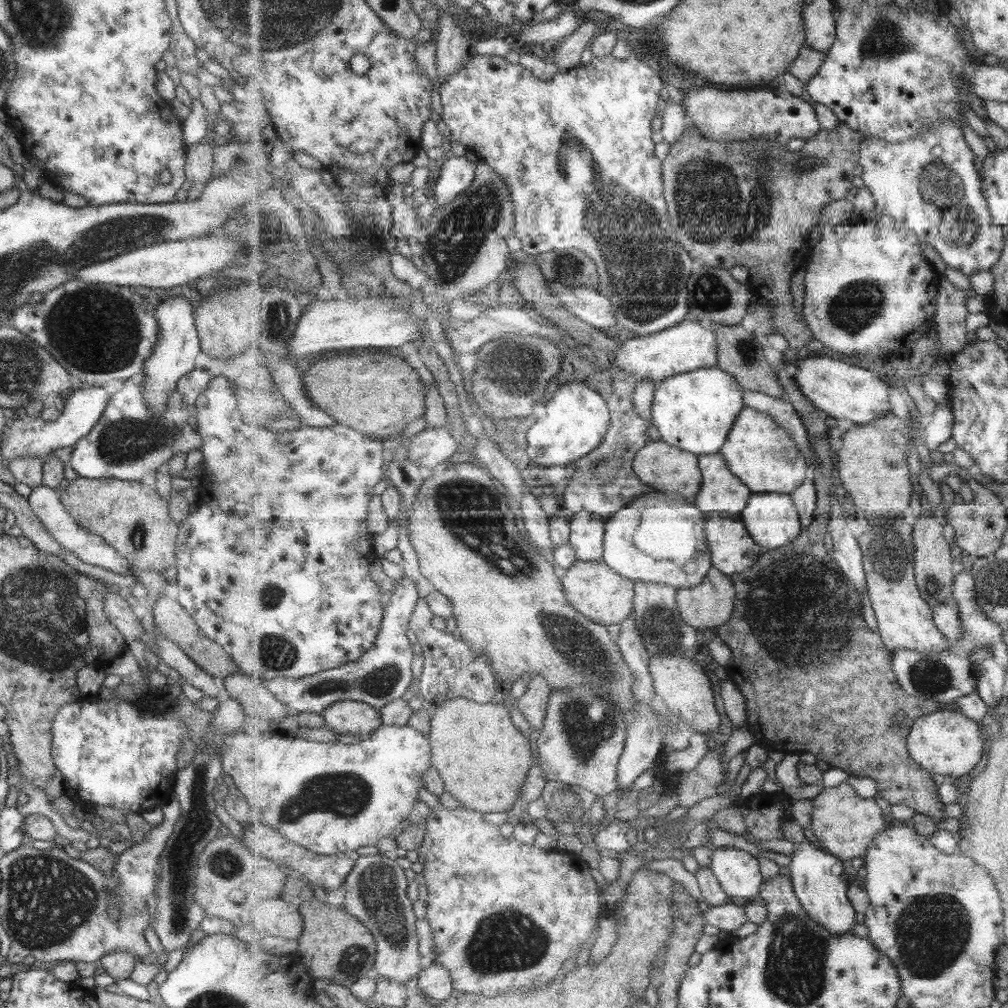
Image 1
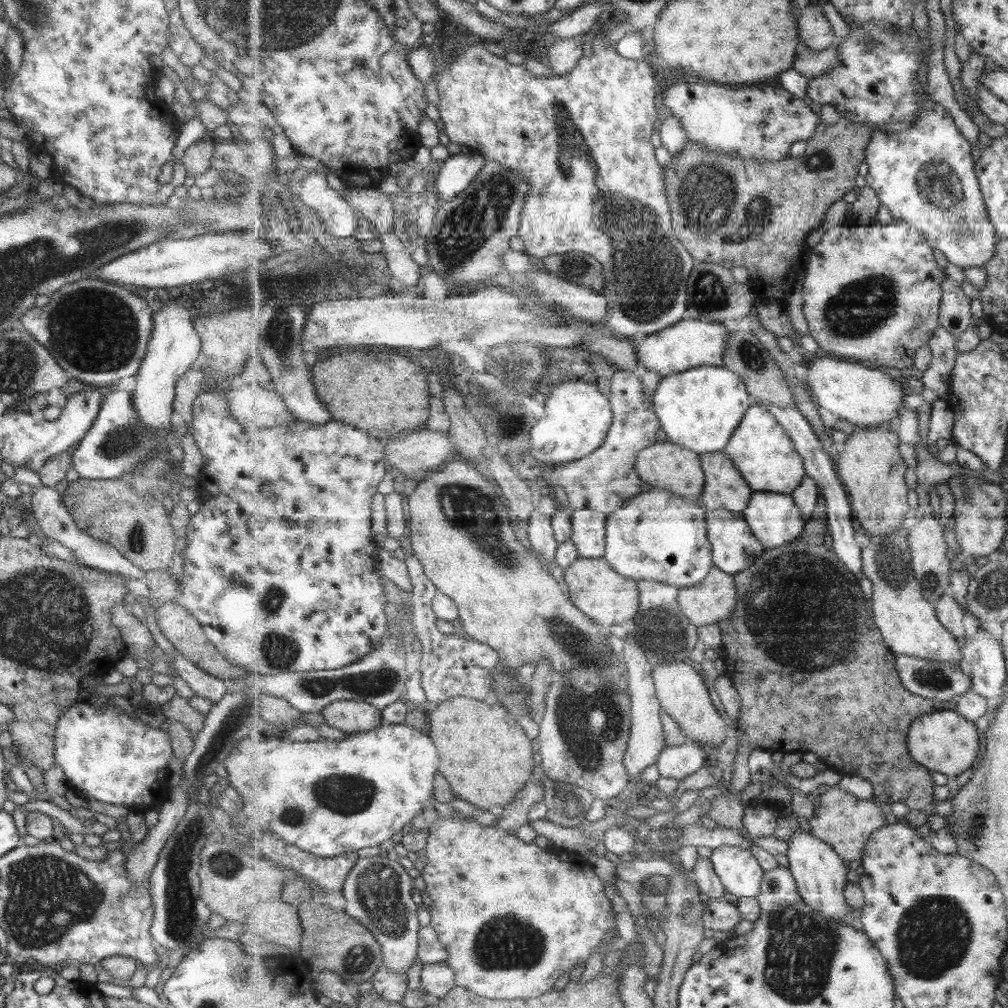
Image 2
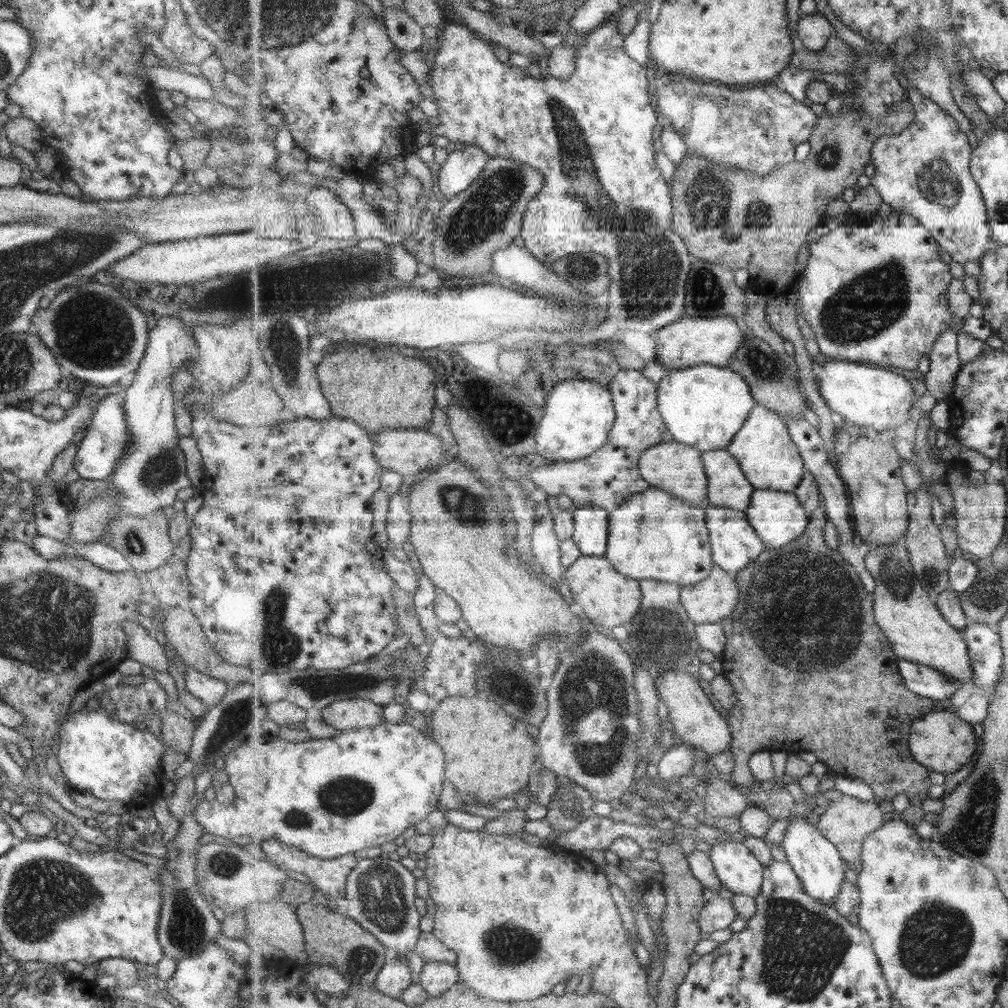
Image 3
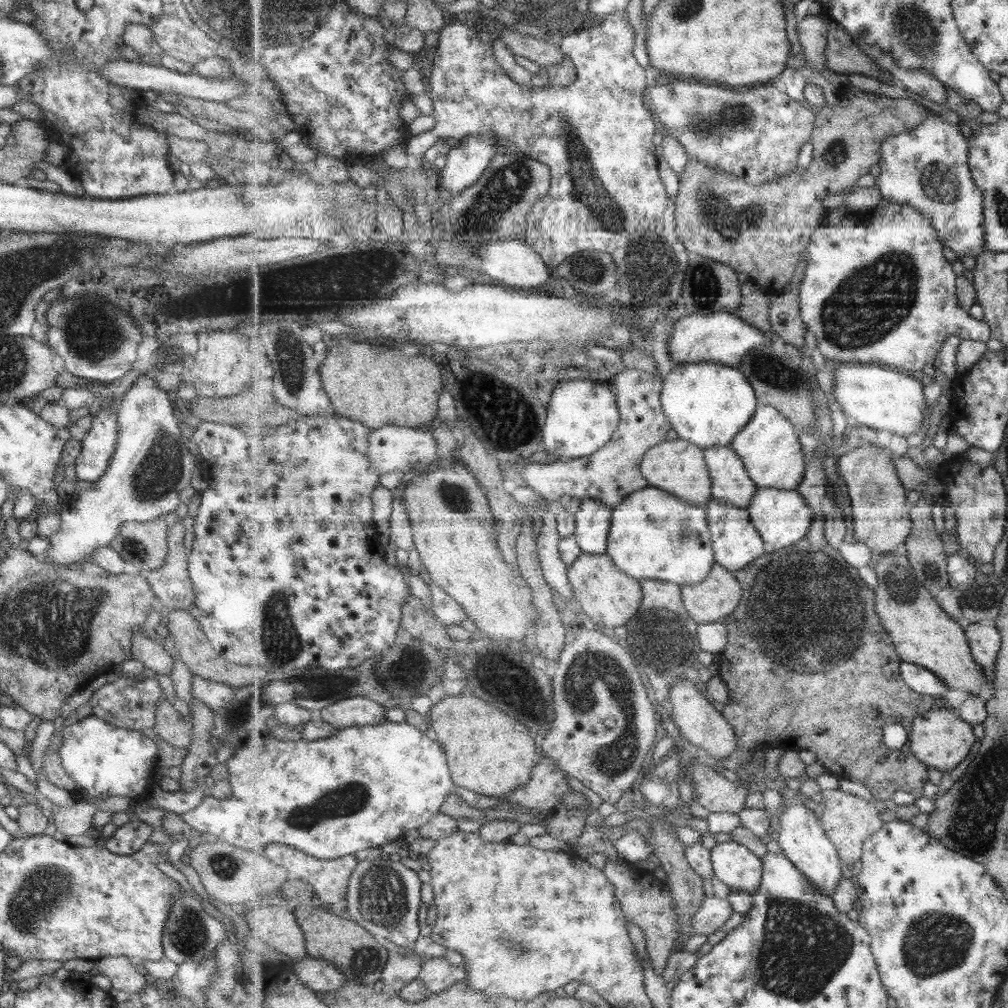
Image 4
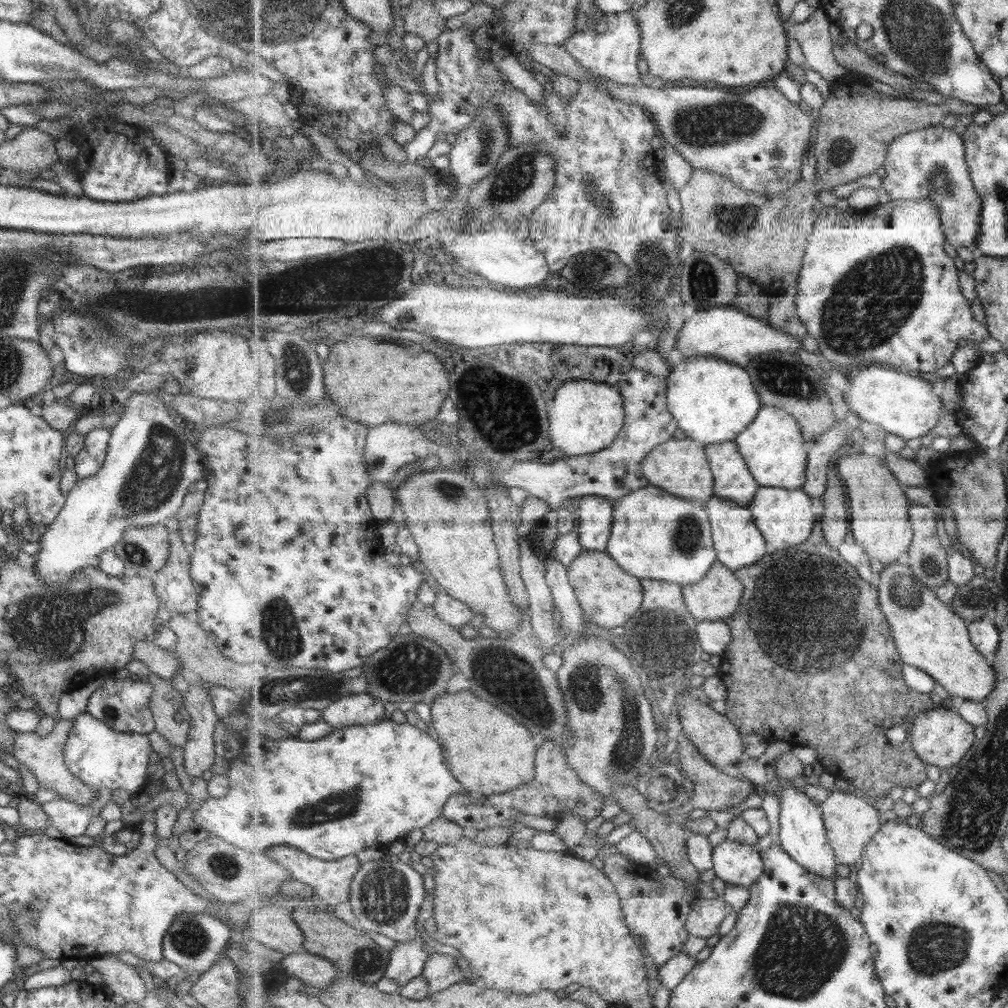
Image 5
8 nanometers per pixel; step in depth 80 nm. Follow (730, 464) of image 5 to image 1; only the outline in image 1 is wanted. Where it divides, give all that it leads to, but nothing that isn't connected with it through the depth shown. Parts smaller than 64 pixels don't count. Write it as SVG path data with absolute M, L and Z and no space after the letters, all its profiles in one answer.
M720 453L701 455L700 469L704 483L695 504L708 516L723 514L739 517L753 494L749 486L731 472Z

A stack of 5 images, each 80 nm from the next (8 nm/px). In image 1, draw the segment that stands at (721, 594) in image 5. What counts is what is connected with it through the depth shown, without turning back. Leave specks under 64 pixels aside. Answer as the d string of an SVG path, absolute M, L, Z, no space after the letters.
M713 567L701 584L678 589L677 600L687 624L695 628L715 628L733 616L735 586L729 576Z

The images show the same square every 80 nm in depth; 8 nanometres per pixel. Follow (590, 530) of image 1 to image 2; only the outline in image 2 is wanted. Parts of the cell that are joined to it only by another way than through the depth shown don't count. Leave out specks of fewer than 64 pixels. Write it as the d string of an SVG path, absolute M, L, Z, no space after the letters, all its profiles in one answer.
M585 508L571 510L571 517L572 541L575 543L580 557L585 559L605 557L608 515Z

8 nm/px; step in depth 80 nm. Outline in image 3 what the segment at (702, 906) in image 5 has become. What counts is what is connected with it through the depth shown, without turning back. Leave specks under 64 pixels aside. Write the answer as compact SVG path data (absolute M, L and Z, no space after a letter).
M716 896L711 901L706 902L700 915L699 926L703 933L710 934L717 930L729 929L738 916L731 899L725 900L725 898Z

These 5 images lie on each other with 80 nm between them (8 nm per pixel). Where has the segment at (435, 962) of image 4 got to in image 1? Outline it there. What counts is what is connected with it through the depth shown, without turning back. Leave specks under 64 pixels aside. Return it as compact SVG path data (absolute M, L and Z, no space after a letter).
M436 963L421 970L417 988L436 1003L447 1000L455 989L449 970Z

